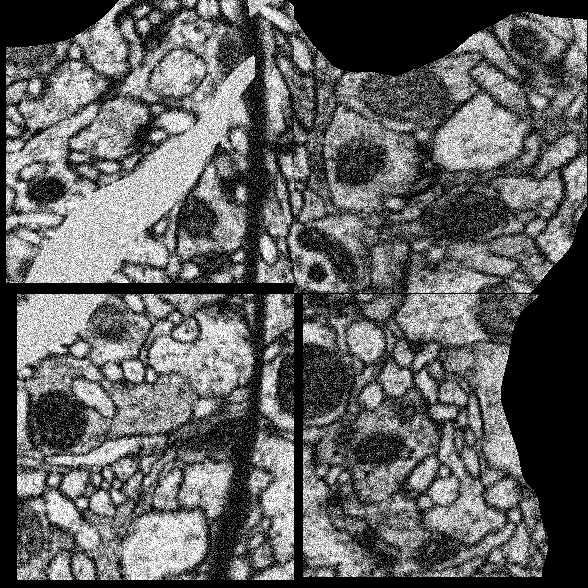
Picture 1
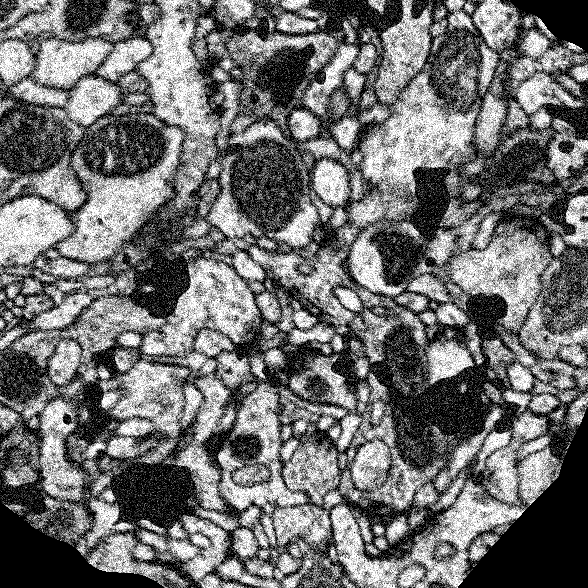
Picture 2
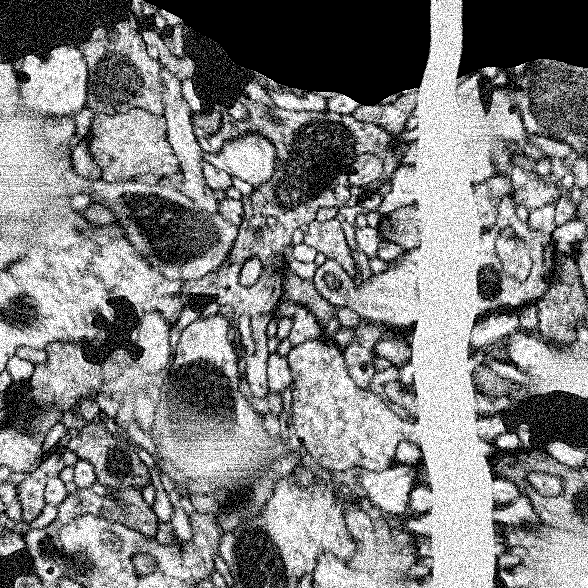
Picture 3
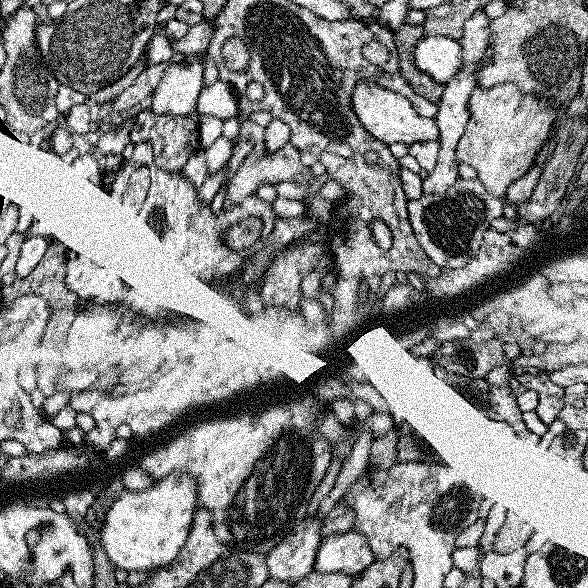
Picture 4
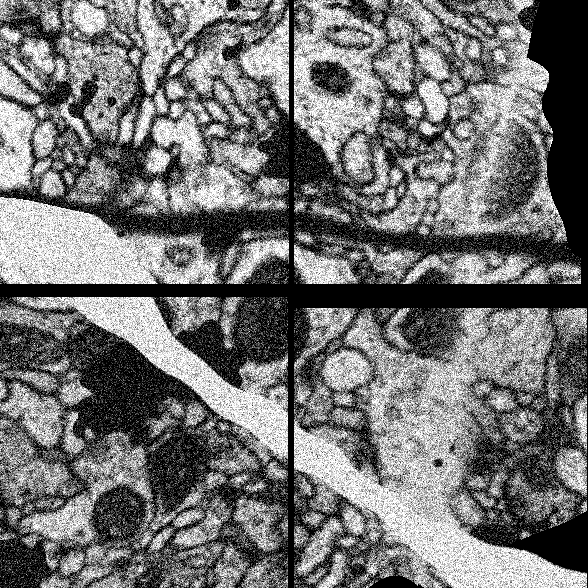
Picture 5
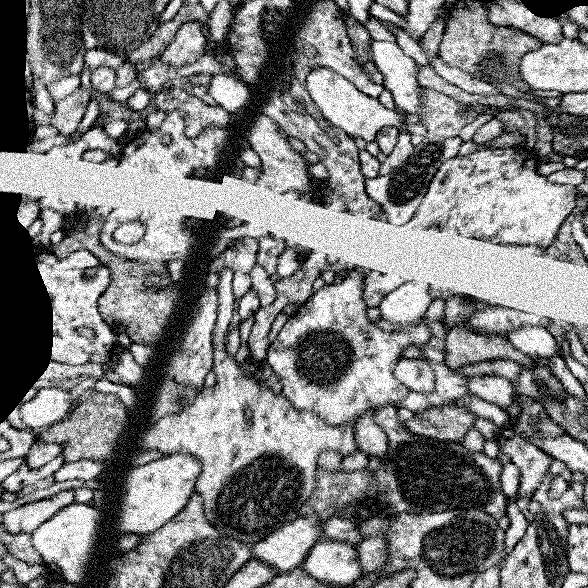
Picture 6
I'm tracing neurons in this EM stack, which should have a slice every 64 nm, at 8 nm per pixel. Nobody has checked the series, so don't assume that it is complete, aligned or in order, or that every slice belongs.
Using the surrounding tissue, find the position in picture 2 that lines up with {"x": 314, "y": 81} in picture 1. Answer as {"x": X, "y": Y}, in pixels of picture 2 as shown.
{"x": 517, "y": 361}

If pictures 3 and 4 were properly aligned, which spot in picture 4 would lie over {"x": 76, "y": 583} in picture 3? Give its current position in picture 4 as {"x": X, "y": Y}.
{"x": 456, "y": 530}

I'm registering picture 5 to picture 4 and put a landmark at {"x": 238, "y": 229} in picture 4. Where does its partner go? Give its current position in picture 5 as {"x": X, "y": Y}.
{"x": 366, "y": 167}

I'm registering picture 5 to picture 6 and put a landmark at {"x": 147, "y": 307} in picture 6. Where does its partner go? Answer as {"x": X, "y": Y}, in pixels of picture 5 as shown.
{"x": 227, "y": 67}

